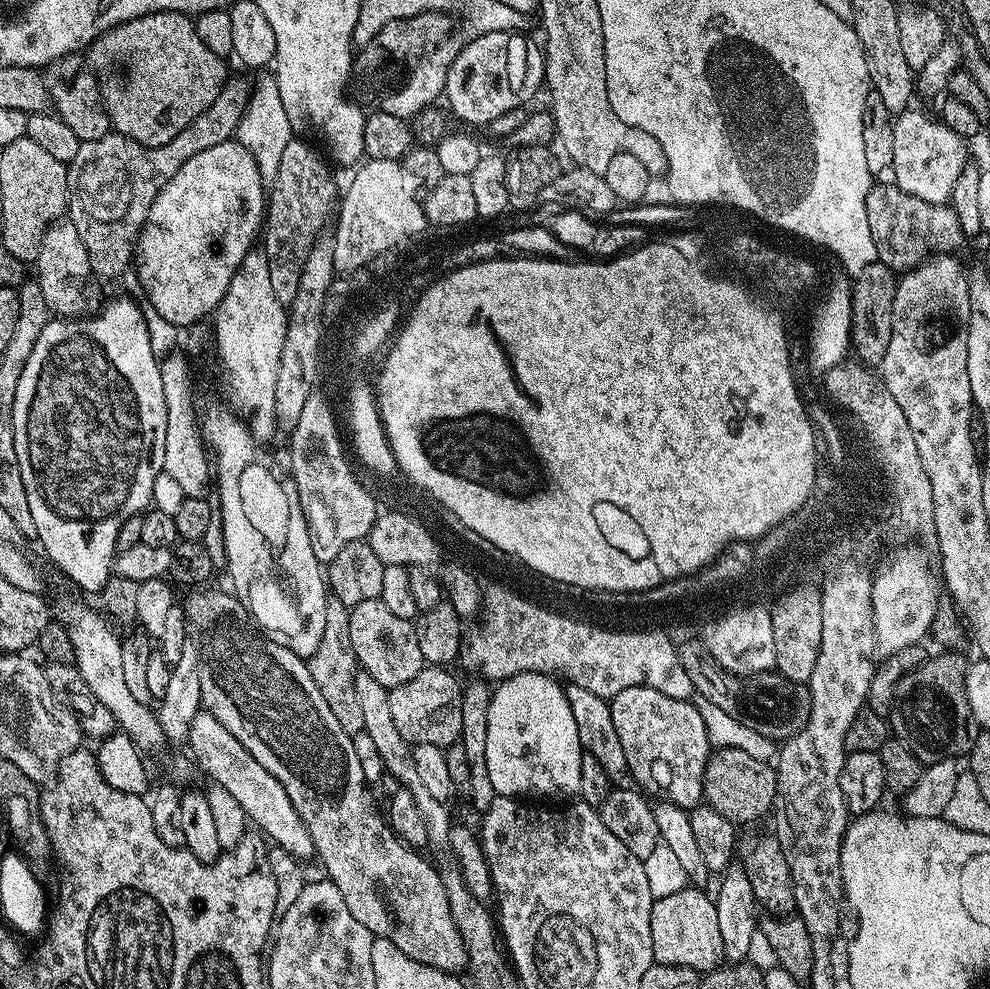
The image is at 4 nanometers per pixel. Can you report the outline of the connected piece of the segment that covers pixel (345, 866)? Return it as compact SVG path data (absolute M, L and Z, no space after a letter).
M208 590L193 591L196 593L189 598L188 602L186 601L187 619L191 622L193 620L196 623L197 630L200 631L198 647L203 711L209 712L214 718L218 718L218 722L222 722L222 726L226 726L226 730L230 730L230 734L234 734L234 738L238 738L238 742L242 742L242 746L246 746L246 750L250 750L250 754L254 754L256 761L261 766L266 766L266 770L274 778L278 778L282 790L286 790L286 798L290 798L294 810L298 810L298 818L302 818L302 822L310 834L315 855L317 857L320 855L320 860L324 863L325 870L328 871L325 872L327 879L331 880L334 886L338 886L338 891L342 893L342 899L346 901L346 907L350 910L350 914L354 914L354 918L358 918L358 922L362 922L362 926L366 926L366 930L370 930L373 937L386 938L390 942L394 942L394 946L398 946L398 950L402 950L402 954L414 958L414 962L434 966L443 972L459 973L467 965L468 951L464 949L464 943L458 934L458 926L454 926L454 918L450 914L444 877L439 871L436 873L420 857L422 855L419 851L409 848L398 837L392 835L392 829L388 827L381 805L380 808L376 805L376 800L372 797L371 790L368 789L371 787L369 781L365 780L362 774L362 762L358 762L358 754L354 754L352 737L346 734L346 730L342 730L342 726L338 726L338 718L334 718L334 714L330 714L330 706L326 706L322 694L318 691L318 686L314 686L314 678L310 678L310 670L305 657L278 646L278 642L274 642L270 637L264 635L256 627L252 617L248 615L248 609L244 607L244 603L236 599L231 591L204 591Z

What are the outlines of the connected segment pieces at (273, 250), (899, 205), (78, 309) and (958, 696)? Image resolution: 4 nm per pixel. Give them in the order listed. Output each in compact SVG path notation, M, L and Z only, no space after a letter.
M293 138L282 152L277 176L270 182L262 250L270 266L270 286L274 286L278 302L285 306L294 302L294 294L298 294L302 282L306 258L310 258L310 250L327 229L324 227L327 224L329 227L333 219L338 204L338 188L336 192L336 180L331 170L329 161L307 139Z
M878 182L872 186L866 198L866 214L877 261L897 274L919 267L932 253L955 253L956 248L966 242L951 205L926 203L895 184L885 188Z
M71 222L57 223L46 231L42 250L34 264L38 267L38 283L42 286L49 309L55 315L62 318L80 318L89 313L86 311L90 308L92 286L84 275L84 260L86 264L89 254L83 240L78 237L77 228Z
M944 652L941 656L929 655L924 663L919 664L909 676L903 676L898 682L892 699L890 732L920 759L921 765L927 766L934 762L960 758L972 751L974 728L970 723L972 715L968 709L964 689L964 672L968 666L969 661L963 660L956 652Z

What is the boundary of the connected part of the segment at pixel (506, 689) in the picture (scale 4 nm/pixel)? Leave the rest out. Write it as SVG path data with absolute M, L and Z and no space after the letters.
M523 672L508 680L501 680L495 685L490 710L488 711L488 725L486 726L486 770L490 774L490 782L494 786L497 796L524 798L527 792L533 792L536 796L575 797L580 790L580 775L582 774L582 758L584 755L578 738L578 722L574 722L574 710L570 710L567 691L562 687L559 679L543 672Z

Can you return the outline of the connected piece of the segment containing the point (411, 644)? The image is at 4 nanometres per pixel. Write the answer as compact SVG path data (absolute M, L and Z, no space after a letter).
M371 600L358 602L350 609L350 646L354 646L356 663L363 671L369 672L382 687L389 690L410 682L426 666L422 650L418 647L418 634L413 621L398 618L383 602Z

